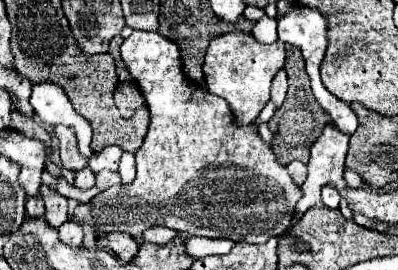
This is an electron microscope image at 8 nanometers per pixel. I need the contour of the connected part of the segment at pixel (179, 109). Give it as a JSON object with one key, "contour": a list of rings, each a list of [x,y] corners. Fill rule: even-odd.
{"contour":[[[133,32],[123,44],[121,44],[121,58],[129,70],[129,74],[133,76],[133,80],[137,82],[145,102],[147,102],[147,108],[151,112],[151,122],[149,122],[149,132],[143,140],[143,146],[139,148],[137,152],[137,178],[131,182],[131,184],[119,184],[119,186],[111,186],[103,192],[99,192],[93,200],[89,200],[87,204],[79,204],[75,208],[75,216],[73,220],[77,220],[79,224],[87,224],[91,226],[99,236],[101,234],[109,234],[109,232],[125,232],[133,238],[141,236],[143,230],[151,228],[151,226],[165,226],[165,228],[173,228],[173,230],[179,230],[179,232],[187,232],[189,236],[207,236],[207,238],[229,238],[233,242],[249,242],[249,244],[263,244],[267,242],[269,238],[273,236],[279,236],[283,234],[285,230],[291,228],[291,222],[293,222],[293,216],[295,216],[295,206],[297,206],[297,200],[301,198],[301,188],[293,182],[293,178],[289,176],[287,168],[283,164],[279,164],[273,148],[261,140],[259,132],[257,132],[257,126],[255,124],[249,124],[249,126],[239,126],[233,118],[233,110],[231,106],[203,90],[197,82],[191,82],[187,78],[187,74],[183,72],[183,62],[181,62],[181,54],[179,54],[179,46],[175,42],[171,42],[169,38],[157,34],[157,32]]]}

